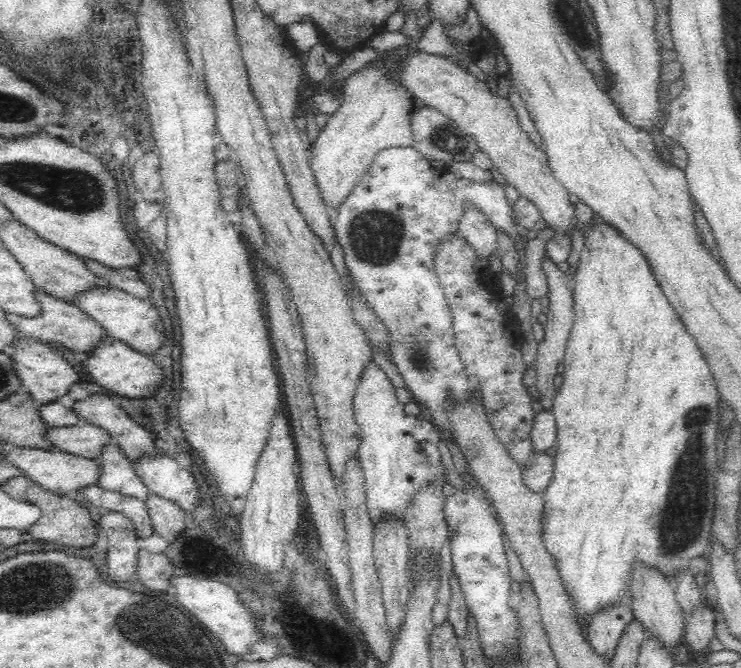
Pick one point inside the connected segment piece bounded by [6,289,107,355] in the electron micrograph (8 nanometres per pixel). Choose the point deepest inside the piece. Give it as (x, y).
(60, 322)

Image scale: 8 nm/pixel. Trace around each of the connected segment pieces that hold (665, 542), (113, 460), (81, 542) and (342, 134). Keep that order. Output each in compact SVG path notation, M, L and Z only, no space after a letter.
M578 201L578 203L573 205L575 210L575 218L577 218L577 222L581 226L583 226L583 235L584 235L584 248L582 248L582 254L580 254L580 261L578 262L578 270L576 270L575 278L576 284L574 284L573 289L573 327L570 331L567 347L565 350L565 355L562 358L562 362L564 364L564 383L560 388L558 388L555 398L553 400L553 405L551 408L552 414L554 415L554 419L556 419L556 447L551 452L553 460L554 460L554 469L553 469L553 477L549 482L548 488L542 493L542 497L544 497L544 516L541 518L541 522L543 523L544 528L544 545L546 545L546 549L548 549L548 553L552 554L554 557L554 561L556 561L556 570L560 571L560 577L562 577L562 583L564 583L564 589L572 595L572 605L574 605L574 613L576 613L576 617L578 617L578 621L580 621L580 625L586 628L588 622L591 620L591 617L601 609L608 607L609 605L614 605L618 603L621 599L629 599L630 594L628 591L629 588L629 578L631 574L631 568L634 563L638 561L642 561L644 565L648 566L656 566L662 573L664 573L664 577L666 579L672 581L675 577L675 574L684 567L689 566L689 561L691 558L696 556L705 555L707 546L709 545L709 538L712 531L712 520L713 514L715 511L715 492L716 492L716 484L717 484L717 472L715 469L716 459L717 459L717 439L718 439L718 431L720 422L720 413L718 413L720 406L721 394L718 392L718 387L716 387L716 382L714 381L711 370L709 369L708 363L704 360L703 354L700 352L696 341L693 340L692 335L687 331L685 324L682 323L682 320L679 318L679 315L676 313L676 310L671 307L669 301L667 300L667 296L664 295L662 289L660 289L659 283L656 281L656 278L652 275L651 267L649 266L648 260L645 258L645 255L638 249L638 246L634 246L632 242L629 242L621 233L616 229L616 227L610 225L610 223L606 223L606 221L594 221L594 212L584 203Z
M114 442L100 450L98 463L100 463L100 478L96 484L104 490L120 492L143 501L148 500L149 488L138 477L133 461L128 459Z
M23 474L10 478L10 480L1 485L4 492L8 493L10 497L40 507L41 514L40 518L38 518L39 520L26 530L36 540L74 546L78 549L96 544L99 534L98 525L94 523L90 515L88 504L80 499L70 499L70 496L59 495L43 489Z
M398 46L351 73L345 79L340 108L328 117L316 140L307 143L312 173L316 177L324 203L332 214L335 214L342 201L362 180L380 150L396 146L412 147L411 116L412 111L420 104L414 100L408 88L397 82L395 70L410 52L416 51Z

